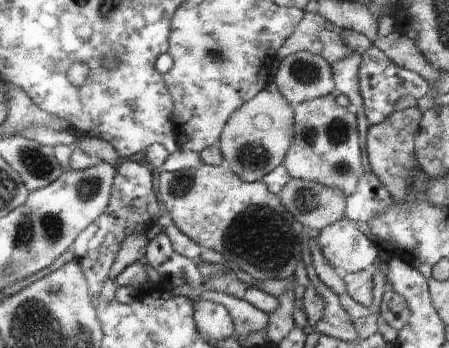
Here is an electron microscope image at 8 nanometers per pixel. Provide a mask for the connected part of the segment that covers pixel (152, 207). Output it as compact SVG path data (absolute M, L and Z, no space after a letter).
M126 159L121 160L116 169L118 173L113 179L106 211L86 227L73 243L75 259L83 268L92 297L98 297L102 293L109 269L124 239L132 234L145 233L148 227L152 227L160 211L154 183L152 183L154 171L147 163L142 164Z

